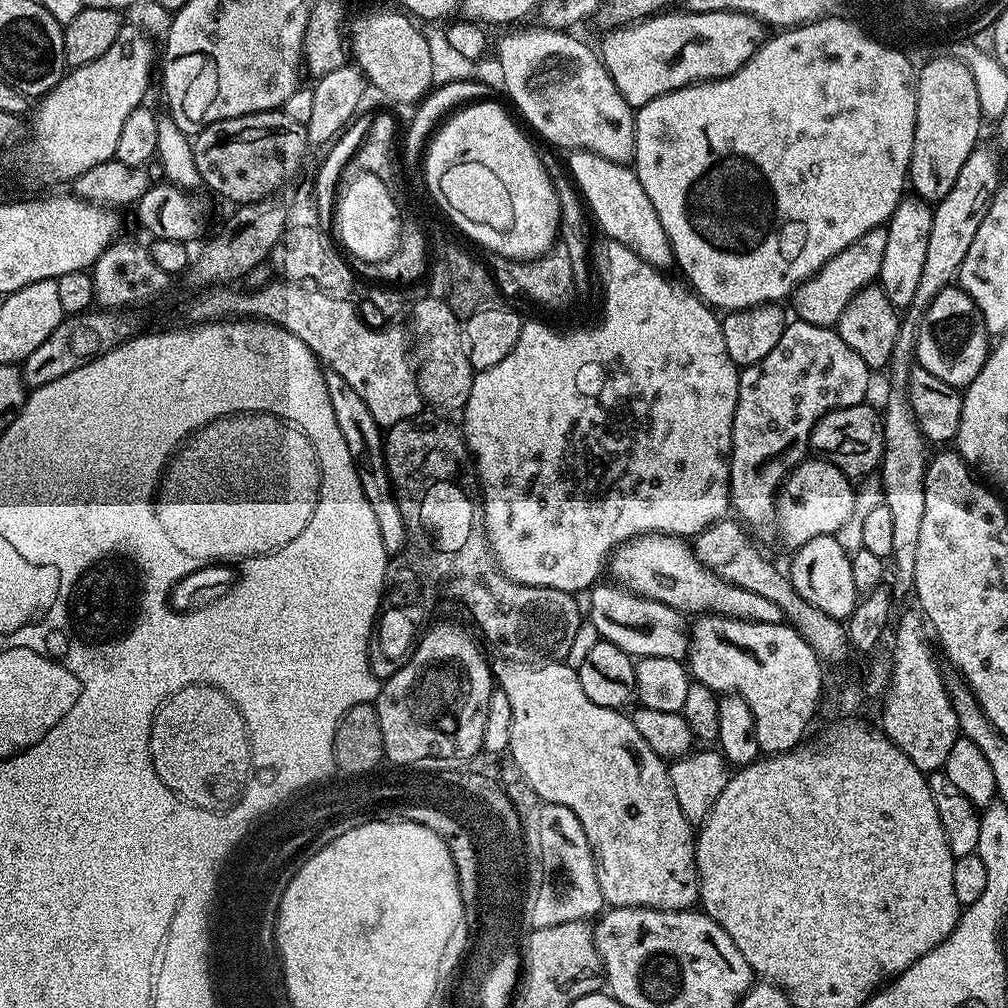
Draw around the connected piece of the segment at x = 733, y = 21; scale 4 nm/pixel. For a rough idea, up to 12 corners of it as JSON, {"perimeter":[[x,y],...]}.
{"perimeter":[[665,10],[598,44],[634,110],[756,53],[746,14]]}

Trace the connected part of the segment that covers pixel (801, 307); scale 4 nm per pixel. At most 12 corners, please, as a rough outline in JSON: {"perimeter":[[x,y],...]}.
{"perimeter":[[887,227],[862,234],[794,293],[799,319],[839,325],[879,277]]}

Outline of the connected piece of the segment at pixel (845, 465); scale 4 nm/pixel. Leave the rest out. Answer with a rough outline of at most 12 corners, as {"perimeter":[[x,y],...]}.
{"perimeter":[[865,402],[816,423],[810,448],[849,478],[884,456],[884,422]]}

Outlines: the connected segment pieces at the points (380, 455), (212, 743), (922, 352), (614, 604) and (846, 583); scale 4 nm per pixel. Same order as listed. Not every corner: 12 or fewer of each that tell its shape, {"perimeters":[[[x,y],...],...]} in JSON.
{"perimeters":[[[324,368],[334,419],[393,558],[410,533],[392,490],[380,423]],[[221,688],[165,700],[148,753],[195,808],[227,809],[254,771]],[[963,288],[930,302],[919,367],[963,390],[988,361],[990,333]],[[597,583],[587,619],[633,658],[683,661],[681,613],[619,583]],[[835,536],[795,549],[794,590],[830,618],[855,611],[854,570]]]}

